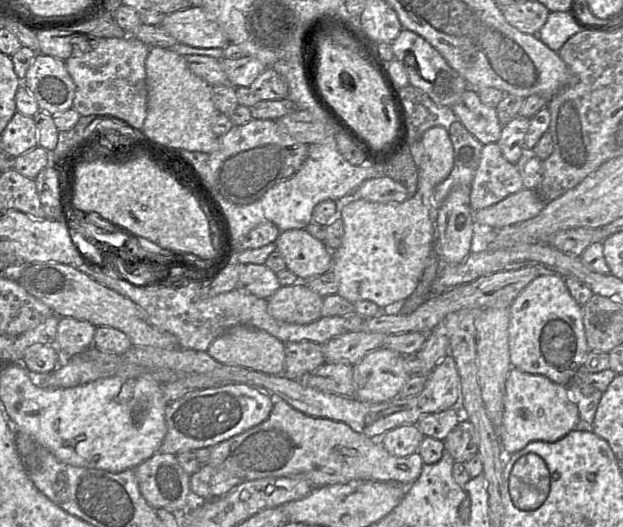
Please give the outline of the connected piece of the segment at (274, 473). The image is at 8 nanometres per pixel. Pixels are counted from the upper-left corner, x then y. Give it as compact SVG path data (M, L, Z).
M272 395L272 404L273 408L265 421L211 447L210 457L206 463L224 469L243 481L302 475L314 489L326 485L345 484L354 480L391 482L407 487L420 476L424 463L418 451L407 457L396 457L388 453L378 439L357 433L343 422L307 415L277 395Z

